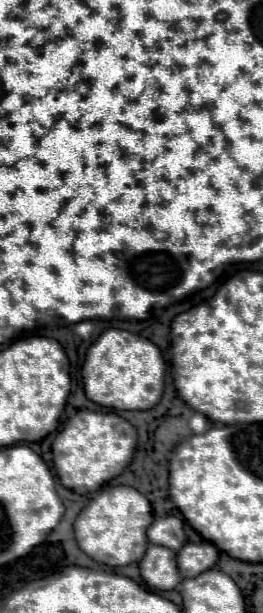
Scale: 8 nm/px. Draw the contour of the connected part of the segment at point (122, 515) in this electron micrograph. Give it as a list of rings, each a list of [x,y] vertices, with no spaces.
[[[117,485],[103,487],[99,495],[79,513],[75,521],[75,539],[79,547],[97,563],[109,567],[123,567],[139,563],[147,551],[147,529],[153,523],[149,499],[135,487]]]

